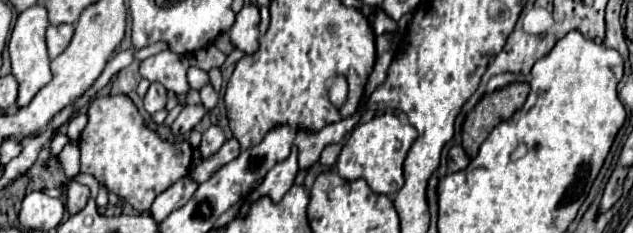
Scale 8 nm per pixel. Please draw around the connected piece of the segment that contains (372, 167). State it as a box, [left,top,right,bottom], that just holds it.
[336,113,416,195]

